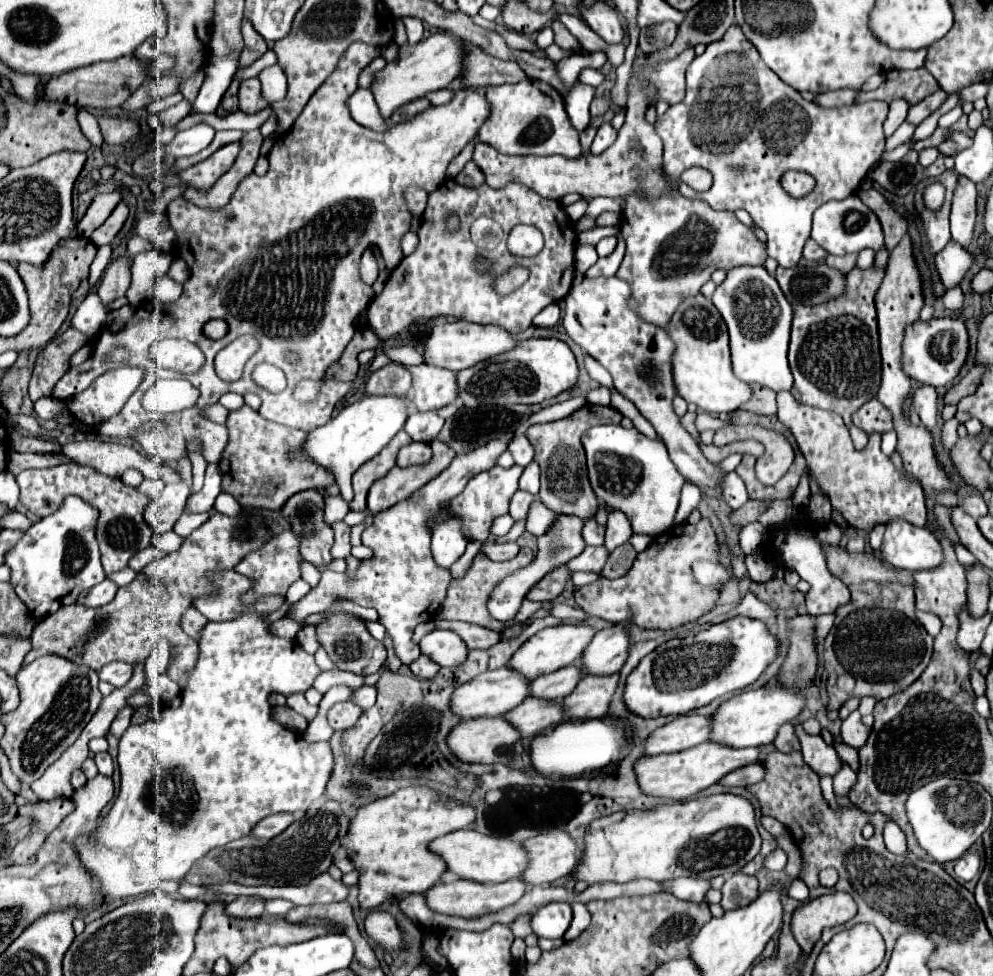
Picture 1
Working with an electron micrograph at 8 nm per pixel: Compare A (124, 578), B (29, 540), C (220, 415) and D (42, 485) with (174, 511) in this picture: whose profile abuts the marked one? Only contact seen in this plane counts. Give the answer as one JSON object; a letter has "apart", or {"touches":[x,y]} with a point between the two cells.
{"A":"apart","B":"apart","C":"apart","D":{"touches":[145,519]}}

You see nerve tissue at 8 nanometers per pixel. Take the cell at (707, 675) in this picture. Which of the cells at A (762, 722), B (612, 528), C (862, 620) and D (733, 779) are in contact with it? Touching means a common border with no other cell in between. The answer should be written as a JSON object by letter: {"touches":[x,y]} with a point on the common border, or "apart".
{"A":{"touches":[738,692]},"B":"apart","C":"apart","D":"apart"}

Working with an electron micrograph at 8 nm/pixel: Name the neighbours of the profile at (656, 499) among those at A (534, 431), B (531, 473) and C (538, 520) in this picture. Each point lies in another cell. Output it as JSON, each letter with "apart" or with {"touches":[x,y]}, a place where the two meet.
{"A":{"touches":[585,454]},"B":"apart","C":"apart"}

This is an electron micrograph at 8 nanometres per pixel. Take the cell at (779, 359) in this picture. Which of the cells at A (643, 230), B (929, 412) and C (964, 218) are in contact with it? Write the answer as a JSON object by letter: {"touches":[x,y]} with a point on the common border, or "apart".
{"A":{"touches":[744,265]},"B":"apart","C":"apart"}

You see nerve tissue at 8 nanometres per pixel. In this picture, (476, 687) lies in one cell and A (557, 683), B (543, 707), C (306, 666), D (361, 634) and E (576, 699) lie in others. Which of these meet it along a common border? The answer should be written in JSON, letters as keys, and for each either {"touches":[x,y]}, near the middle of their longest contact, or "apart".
{"A":{"touches":[528,688]},"B":{"touches":[516,705]},"C":"apart","D":"apart","E":"apart"}

